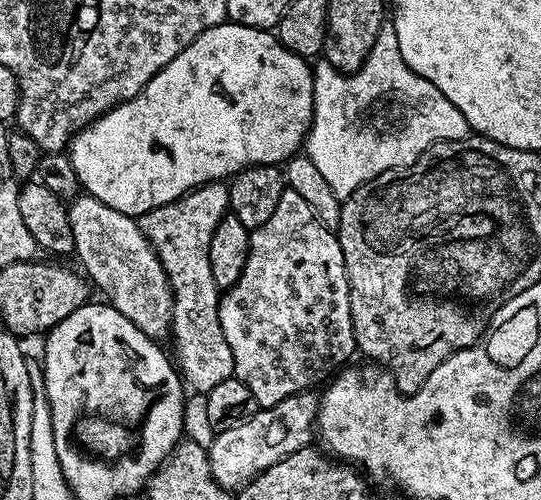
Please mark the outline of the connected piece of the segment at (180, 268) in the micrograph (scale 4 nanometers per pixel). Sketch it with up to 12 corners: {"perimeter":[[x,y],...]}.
{"perimeter":[[229,187],[137,218],[173,289],[172,353],[197,392],[234,377],[211,276]]}

